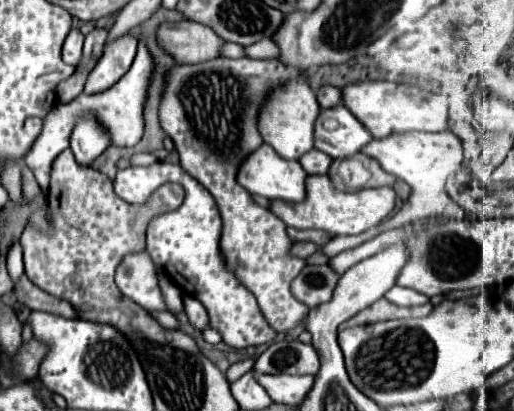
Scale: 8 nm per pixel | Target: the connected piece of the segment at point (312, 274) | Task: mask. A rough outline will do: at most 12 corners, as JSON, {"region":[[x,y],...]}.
{"region":[[307,265],[291,291],[315,309],[333,299],[341,275]]}

